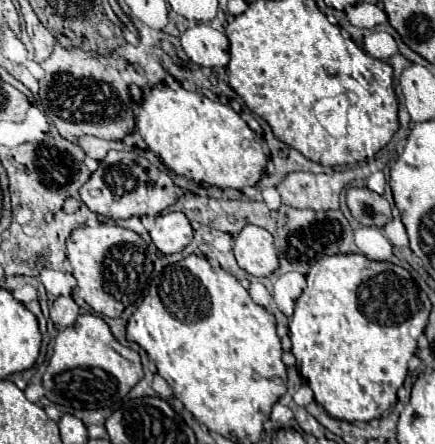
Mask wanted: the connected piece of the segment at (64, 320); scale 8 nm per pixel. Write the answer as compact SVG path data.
M59 296L51 304L49 312L51 312L51 320L55 324L59 324L59 326L71 326L71 324L75 324L75 320L79 316L79 306L75 304L75 300L71 296Z

